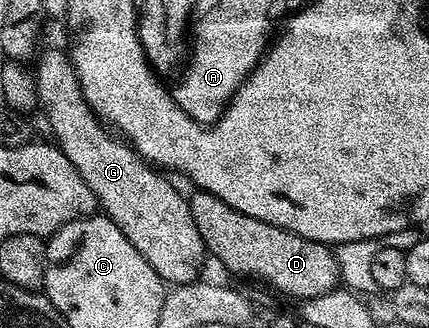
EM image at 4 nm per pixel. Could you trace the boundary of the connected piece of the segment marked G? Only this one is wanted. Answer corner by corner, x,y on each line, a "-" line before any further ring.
46,51
37,56
38,67
34,71
34,80
38,86
38,105
41,114
46,114
46,123
50,126
53,142
76,165
76,173
84,177
88,189
92,189
94,202
100,208
101,214
110,219
132,241
132,249
156,269
156,273
167,285
179,283
192,283
199,278
202,266
208,260
208,252
204,241
200,237
200,229
196,229
196,221
192,221
192,209
189,198
181,195
163,174
159,168
149,164
125,138
119,137
97,113
88,105
88,101
82,96
80,79
76,77
74,60
69,54
62,51

